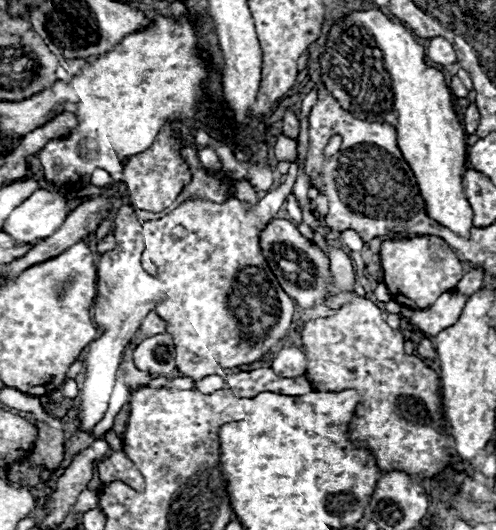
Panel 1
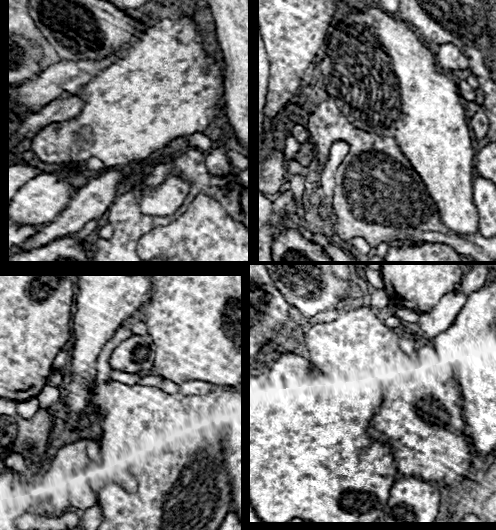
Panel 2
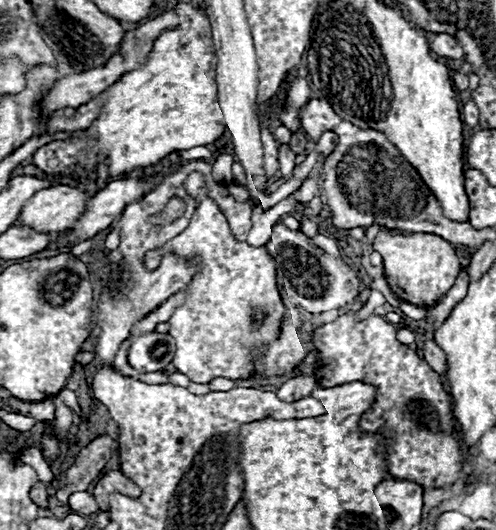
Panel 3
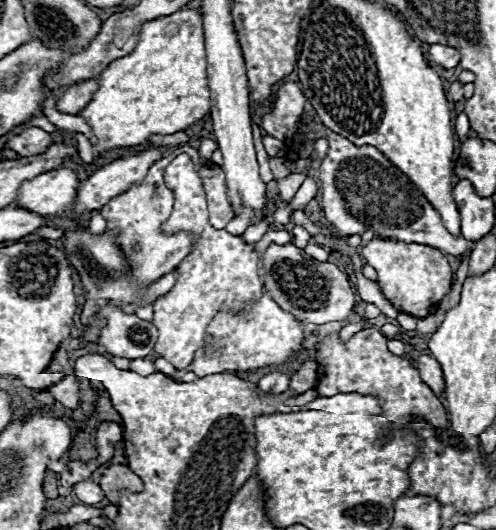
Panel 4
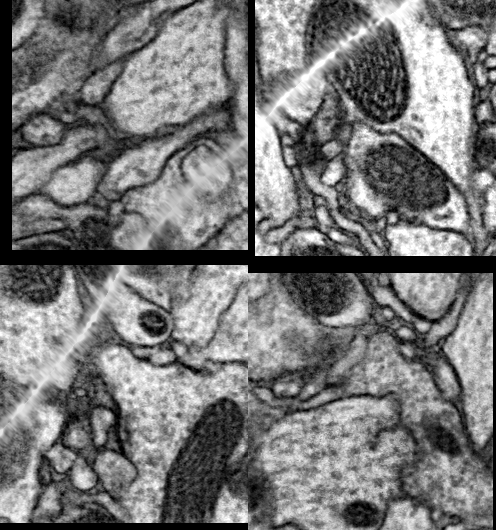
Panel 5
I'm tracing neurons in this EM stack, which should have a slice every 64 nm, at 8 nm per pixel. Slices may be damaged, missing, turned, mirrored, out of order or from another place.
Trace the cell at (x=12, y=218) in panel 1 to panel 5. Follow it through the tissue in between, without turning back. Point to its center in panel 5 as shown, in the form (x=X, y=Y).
(x=75, y=184)

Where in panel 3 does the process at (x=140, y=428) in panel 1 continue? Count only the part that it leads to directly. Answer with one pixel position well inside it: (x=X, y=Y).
(x=183, y=450)

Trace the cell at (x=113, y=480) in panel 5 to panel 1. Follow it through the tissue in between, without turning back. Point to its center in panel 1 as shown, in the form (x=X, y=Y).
(x=116, y=468)

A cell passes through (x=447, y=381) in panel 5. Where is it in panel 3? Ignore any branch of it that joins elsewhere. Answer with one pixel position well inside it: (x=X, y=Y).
(x=432, y=353)

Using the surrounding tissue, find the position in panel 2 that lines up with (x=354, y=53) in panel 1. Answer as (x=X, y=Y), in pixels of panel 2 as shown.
(x=362, y=60)

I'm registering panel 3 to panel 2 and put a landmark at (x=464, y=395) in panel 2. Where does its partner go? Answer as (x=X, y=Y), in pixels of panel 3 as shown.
(x=449, y=393)

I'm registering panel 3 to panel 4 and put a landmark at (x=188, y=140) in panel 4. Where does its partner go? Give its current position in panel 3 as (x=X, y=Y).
(x=205, y=153)

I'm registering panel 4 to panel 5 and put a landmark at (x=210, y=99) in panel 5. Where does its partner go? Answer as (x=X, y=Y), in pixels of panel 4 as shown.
(x=192, y=108)

